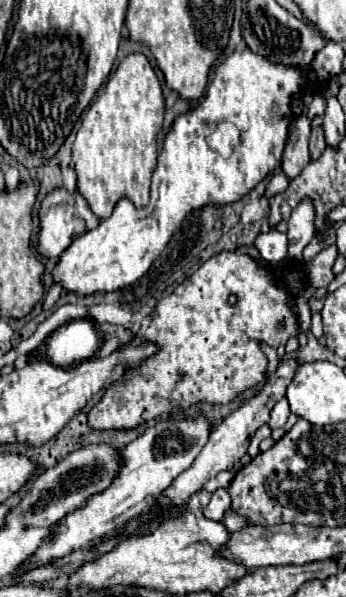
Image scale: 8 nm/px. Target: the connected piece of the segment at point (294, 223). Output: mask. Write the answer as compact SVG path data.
M303 199L291 213L287 221L287 237L289 237L289 257L301 261L301 251L315 235L315 207L313 201Z

